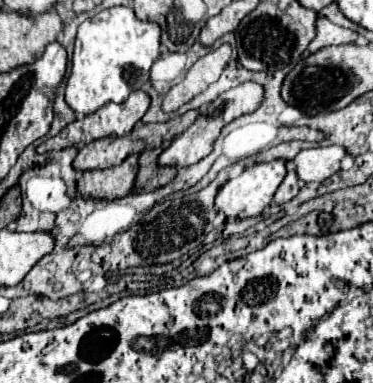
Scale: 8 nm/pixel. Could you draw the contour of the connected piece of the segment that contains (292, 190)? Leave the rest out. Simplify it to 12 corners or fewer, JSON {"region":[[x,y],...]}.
{"region":[[288,164],[288,174],[274,194],[276,204],[290,202],[300,186],[296,170]]}

